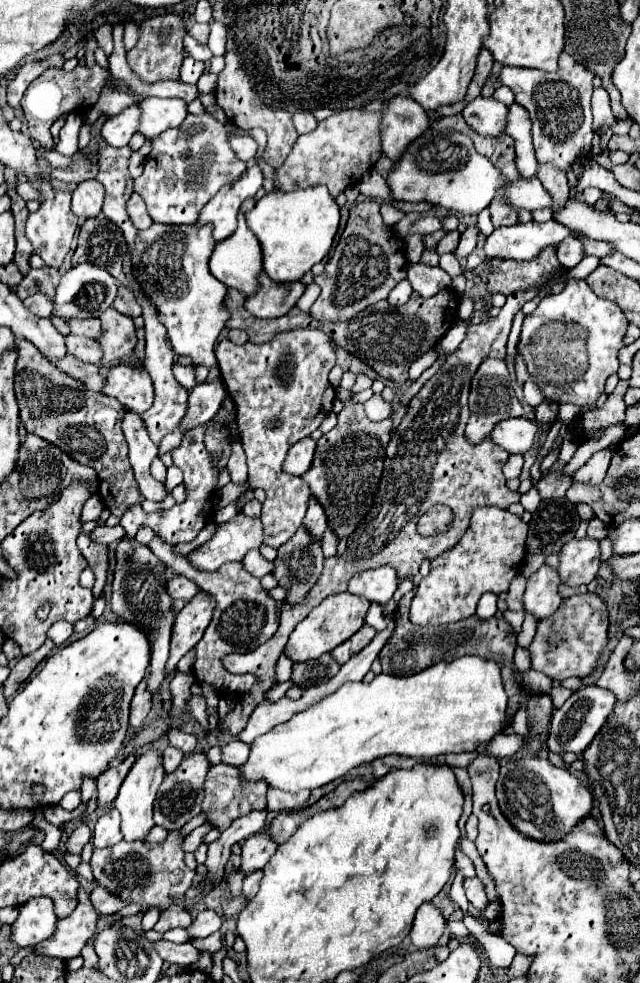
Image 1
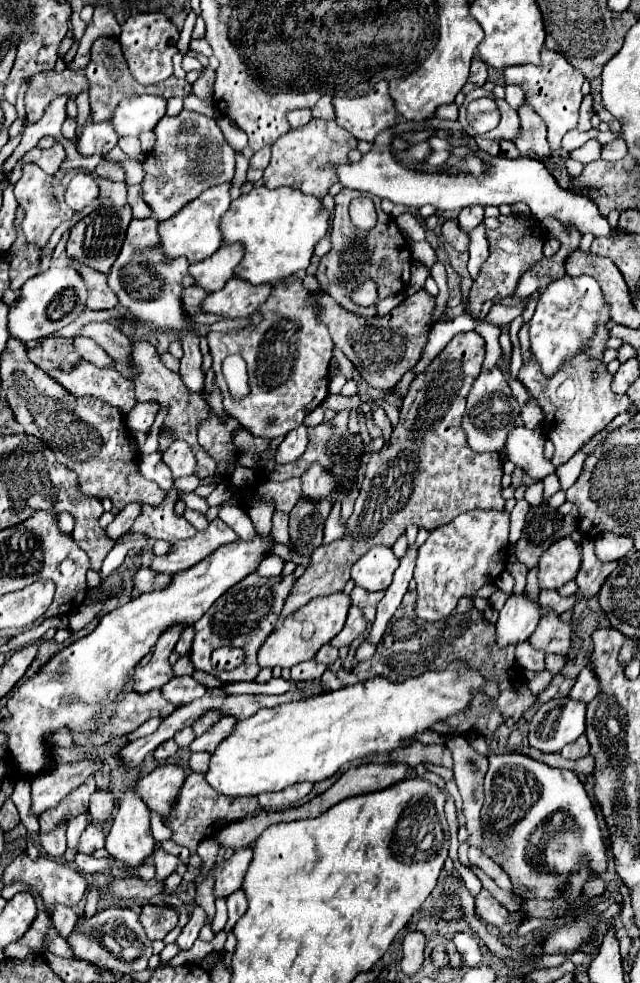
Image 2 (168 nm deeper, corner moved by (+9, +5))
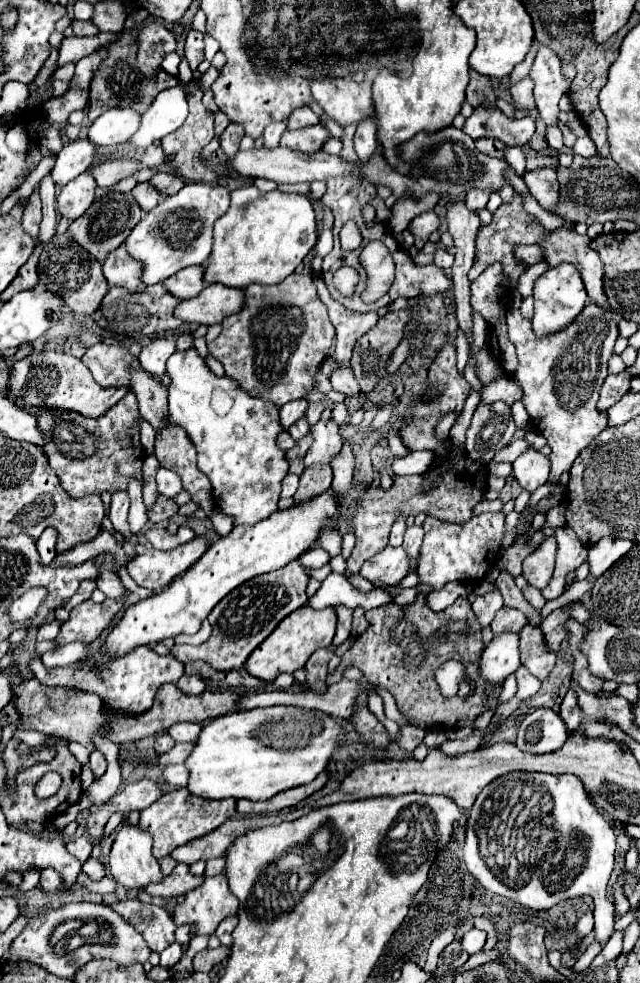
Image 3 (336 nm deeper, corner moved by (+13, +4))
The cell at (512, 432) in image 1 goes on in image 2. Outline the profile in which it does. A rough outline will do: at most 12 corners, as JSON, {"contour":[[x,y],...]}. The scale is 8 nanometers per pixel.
{"contour":[[515,427],[507,437],[509,461],[535,481],[555,473],[543,455],[541,431]]}

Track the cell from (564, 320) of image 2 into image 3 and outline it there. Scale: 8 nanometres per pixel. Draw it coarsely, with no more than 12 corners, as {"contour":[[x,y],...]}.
{"contour":[[571,264],[537,278],[533,332],[567,328],[589,300]]}

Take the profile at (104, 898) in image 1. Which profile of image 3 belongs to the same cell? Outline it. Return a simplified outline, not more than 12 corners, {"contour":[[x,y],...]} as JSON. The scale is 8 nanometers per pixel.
{"contour":[[177,864],[169,876],[147,884],[151,896],[187,894],[203,882],[191,876],[187,864]]}

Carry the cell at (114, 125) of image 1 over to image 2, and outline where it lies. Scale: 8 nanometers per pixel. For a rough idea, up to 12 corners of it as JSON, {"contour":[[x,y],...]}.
{"contour":[[111,121],[89,123],[77,137],[81,155],[105,155],[117,145]]}

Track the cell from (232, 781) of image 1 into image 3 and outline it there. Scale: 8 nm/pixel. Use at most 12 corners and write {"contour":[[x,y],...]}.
{"contour":[[187,788],[141,810],[155,858],[219,828],[235,798],[205,800]]}

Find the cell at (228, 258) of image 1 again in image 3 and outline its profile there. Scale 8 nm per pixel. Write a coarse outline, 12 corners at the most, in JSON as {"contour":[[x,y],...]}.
{"contour":[[189,266],[165,284],[179,300],[205,288],[203,266]]}

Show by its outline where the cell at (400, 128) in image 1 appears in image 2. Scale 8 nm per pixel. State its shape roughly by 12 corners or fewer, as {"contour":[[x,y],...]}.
{"contour":[[387,81],[359,97],[333,97],[335,121],[373,141],[399,121]]}

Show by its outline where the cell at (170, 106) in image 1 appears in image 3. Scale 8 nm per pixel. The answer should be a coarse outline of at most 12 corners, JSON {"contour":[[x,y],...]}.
{"contour":[[115,106],[89,128],[97,146],[127,142],[141,126],[141,114]]}

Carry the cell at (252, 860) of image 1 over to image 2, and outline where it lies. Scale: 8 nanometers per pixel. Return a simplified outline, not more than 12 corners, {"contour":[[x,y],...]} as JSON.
{"contour":[[251,847],[235,851],[231,859],[211,871],[215,899],[227,899],[241,889]]}

